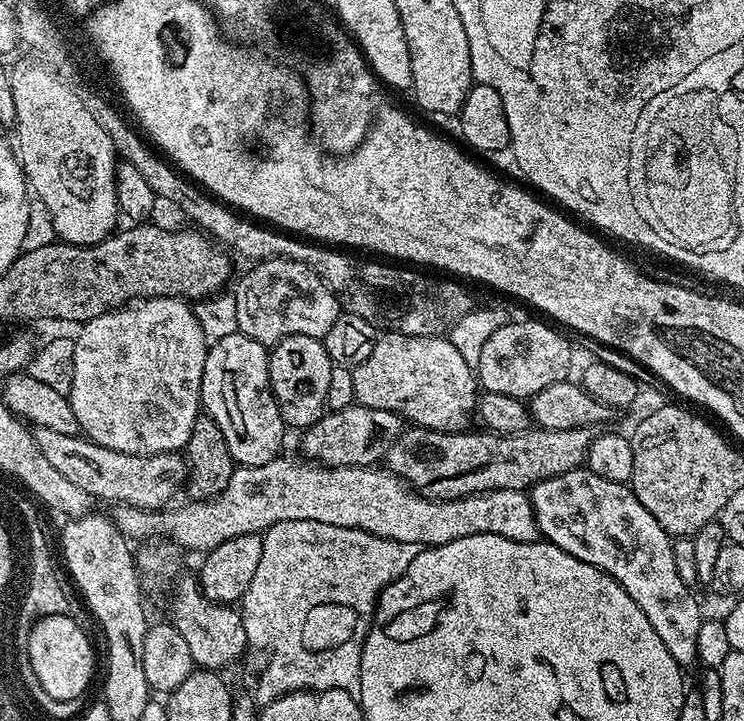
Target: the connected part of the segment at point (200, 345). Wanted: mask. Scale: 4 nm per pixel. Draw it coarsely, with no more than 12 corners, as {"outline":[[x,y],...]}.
{"outline":[[152,296],[79,325],[81,433],[184,450],[210,341]]}

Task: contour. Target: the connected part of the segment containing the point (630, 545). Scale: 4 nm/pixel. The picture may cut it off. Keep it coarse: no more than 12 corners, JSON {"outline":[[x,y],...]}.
{"outline":[[586,466],[530,489],[547,543],[613,576],[688,670],[700,604],[673,537]]}

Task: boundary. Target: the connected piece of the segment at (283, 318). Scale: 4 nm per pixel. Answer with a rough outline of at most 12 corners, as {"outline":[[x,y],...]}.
{"outline":[[253,263],[238,331],[271,346],[323,340],[342,309],[310,266]]}

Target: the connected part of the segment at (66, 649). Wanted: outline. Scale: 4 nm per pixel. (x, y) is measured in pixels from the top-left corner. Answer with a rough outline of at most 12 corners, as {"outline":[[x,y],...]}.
{"outline":[[71,615],[30,630],[30,664],[51,698],[85,695],[96,668]]}

